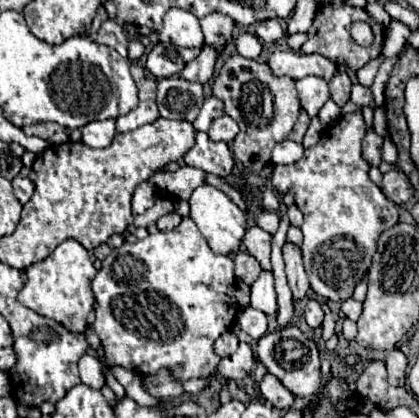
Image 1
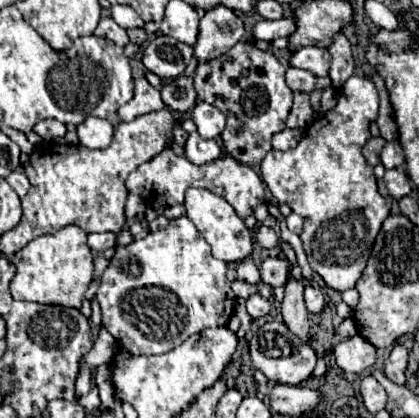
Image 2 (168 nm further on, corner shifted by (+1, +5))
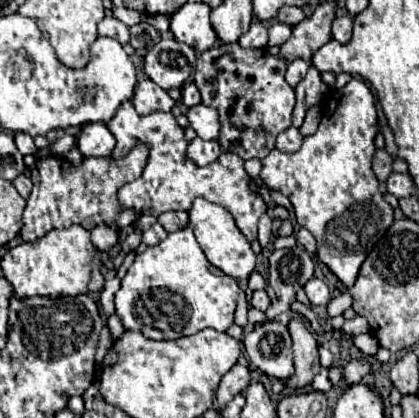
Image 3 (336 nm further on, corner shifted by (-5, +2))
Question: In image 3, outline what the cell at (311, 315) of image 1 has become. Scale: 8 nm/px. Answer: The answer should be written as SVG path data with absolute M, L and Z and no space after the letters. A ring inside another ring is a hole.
M318 277L310 279L310 281L304 285L304 291L306 291L306 295L308 295L308 299L310 299L310 303L312 303L314 307L316 307L316 305L326 305L326 303L330 301L328 285L326 285L322 279L318 279Z

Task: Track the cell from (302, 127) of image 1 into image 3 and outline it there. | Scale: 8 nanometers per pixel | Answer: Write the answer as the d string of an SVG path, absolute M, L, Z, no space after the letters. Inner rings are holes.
M310 65L306 77L296 87L296 107L292 111L292 125L294 127L302 125L304 117L306 117L306 111L312 105L320 103L324 91L326 91L326 83L322 81L318 69L314 69L314 65Z

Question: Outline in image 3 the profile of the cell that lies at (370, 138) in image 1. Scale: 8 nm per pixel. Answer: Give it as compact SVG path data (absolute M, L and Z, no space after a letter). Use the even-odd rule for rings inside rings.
M378 149L372 159L372 169L374 169L378 181L386 181L388 175L392 173L392 157L384 149Z

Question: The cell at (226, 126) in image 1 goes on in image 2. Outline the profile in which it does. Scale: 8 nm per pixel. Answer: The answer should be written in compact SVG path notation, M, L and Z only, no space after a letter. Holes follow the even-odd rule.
M198 102L192 108L192 120L198 126L198 132L202 138L218 138L226 126L224 114L220 114L216 106L206 102Z

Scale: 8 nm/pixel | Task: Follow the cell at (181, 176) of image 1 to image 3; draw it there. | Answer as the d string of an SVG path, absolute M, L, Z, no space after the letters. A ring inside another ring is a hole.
M124 101L116 115L106 123L110 133L116 137L116 147L112 151L112 159L126 157L134 145L144 143L148 147L148 163L144 167L142 177L134 179L132 183L126 183L118 191L120 209L132 209L136 215L150 213L158 217L164 211L188 211L196 197L204 197L210 203L222 205L226 211L232 213L238 229L242 235L252 243L256 239L256 225L260 215L266 213L266 203L262 197L254 195L248 189L250 175L244 169L244 161L236 153L222 153L214 163L206 167L194 165L186 155L186 139L184 129L176 123L172 113L150 113L146 117L138 115L132 101Z

